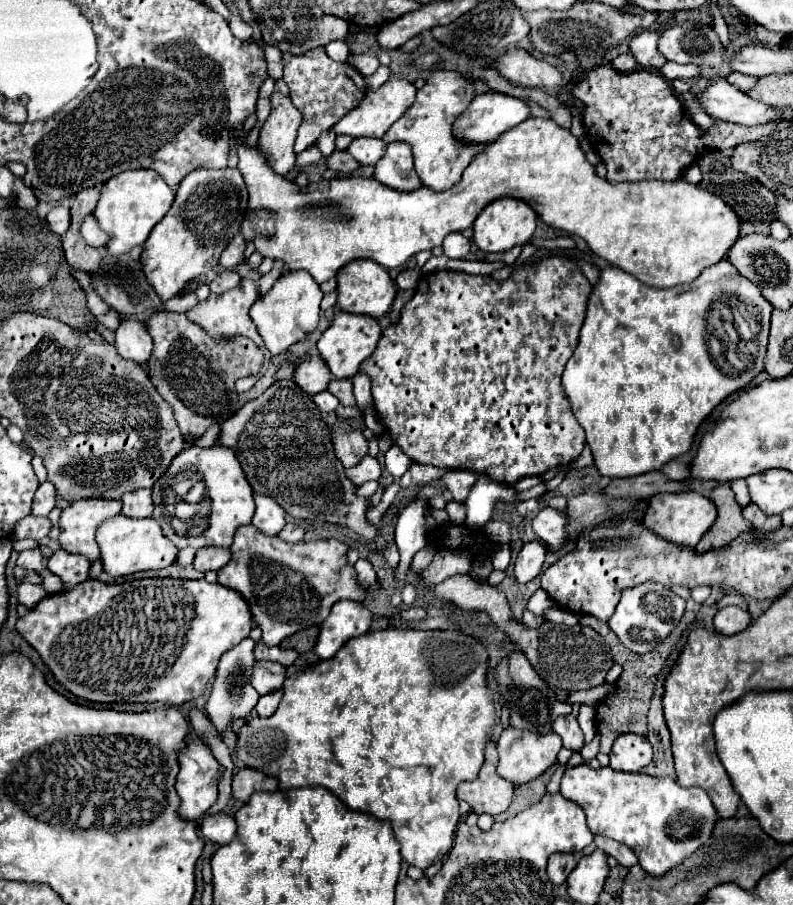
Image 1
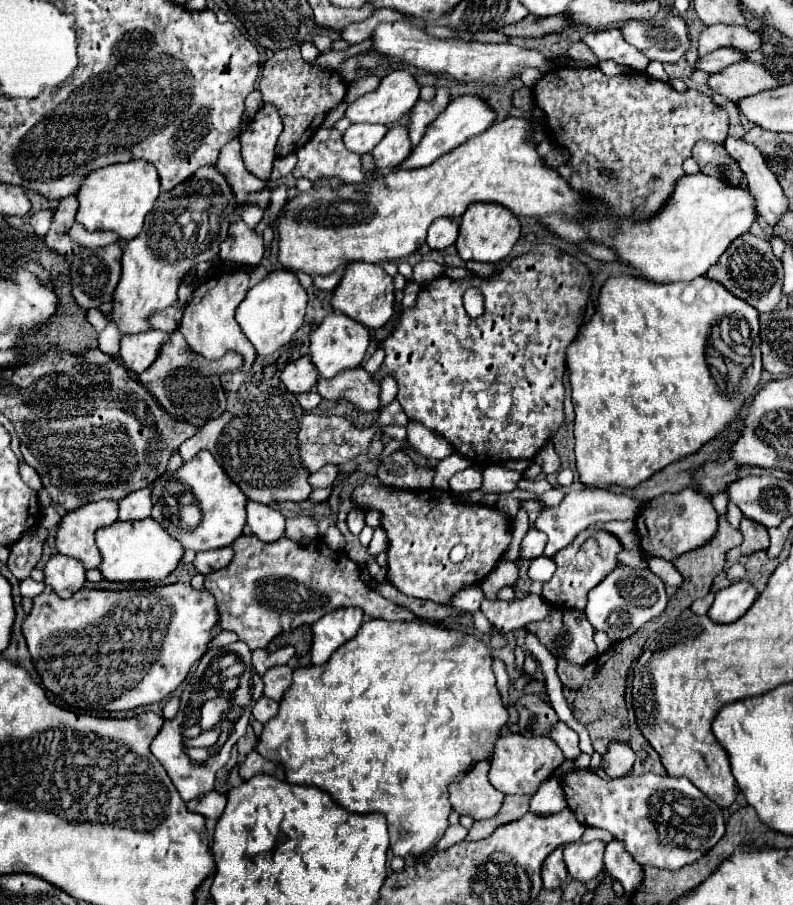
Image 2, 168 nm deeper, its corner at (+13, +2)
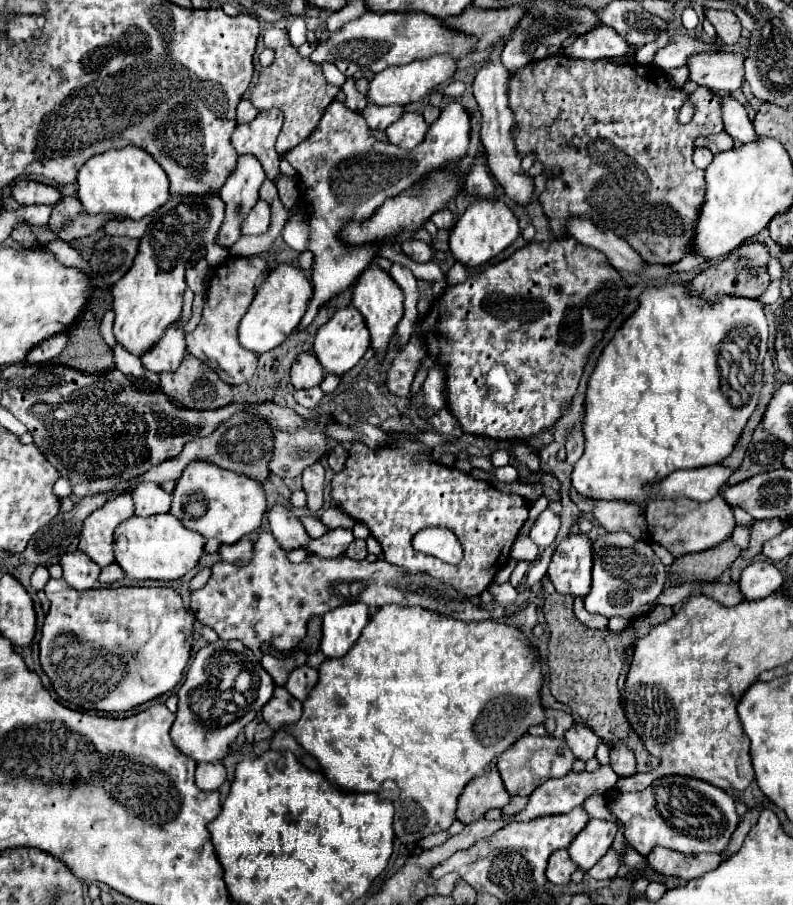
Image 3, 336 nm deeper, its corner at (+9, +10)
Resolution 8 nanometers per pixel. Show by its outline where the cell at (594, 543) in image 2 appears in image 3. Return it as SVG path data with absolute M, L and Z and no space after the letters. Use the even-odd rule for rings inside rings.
M586 534L566 536L548 566L548 578L554 584L556 592L570 596L586 596L590 592L592 580L594 550Z

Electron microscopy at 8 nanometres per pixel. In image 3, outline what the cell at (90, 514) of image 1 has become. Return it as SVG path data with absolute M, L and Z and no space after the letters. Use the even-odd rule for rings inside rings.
M120 494L108 500L104 506L94 510L84 522L80 532L78 550L88 554L98 566L108 566L114 562L112 534L114 528L134 514L134 502L130 494Z

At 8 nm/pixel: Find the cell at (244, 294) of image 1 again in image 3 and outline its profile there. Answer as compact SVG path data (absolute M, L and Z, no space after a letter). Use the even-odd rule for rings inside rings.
M260 256L228 258L224 264L220 264L208 280L208 300L204 304L202 318L198 326L186 336L188 352L202 362L208 362L228 384L244 384L256 372L256 354L240 346L238 324L250 306L250 300L254 296L254 282L262 272L266 272L266 262Z

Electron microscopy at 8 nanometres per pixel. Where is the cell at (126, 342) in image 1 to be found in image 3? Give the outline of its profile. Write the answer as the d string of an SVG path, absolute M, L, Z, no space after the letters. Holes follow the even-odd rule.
M188 288L184 294L184 308L180 318L166 328L164 336L150 350L146 350L146 354L140 356L142 366L146 370L160 374L160 372L170 372L178 368L178 362L186 354L184 326L190 322L190 316L192 316L192 298L194 298L194 292Z

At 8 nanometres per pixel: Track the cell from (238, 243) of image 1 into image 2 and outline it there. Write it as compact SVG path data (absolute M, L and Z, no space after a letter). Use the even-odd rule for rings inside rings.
M242 220L234 222L228 230L228 238L220 246L220 258L242 266L258 266L264 254L262 234L248 228Z

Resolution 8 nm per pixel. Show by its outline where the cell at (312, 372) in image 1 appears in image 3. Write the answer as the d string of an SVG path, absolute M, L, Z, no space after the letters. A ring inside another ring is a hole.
M302 352L292 362L290 382L294 388L314 388L322 382L324 370L312 352Z

